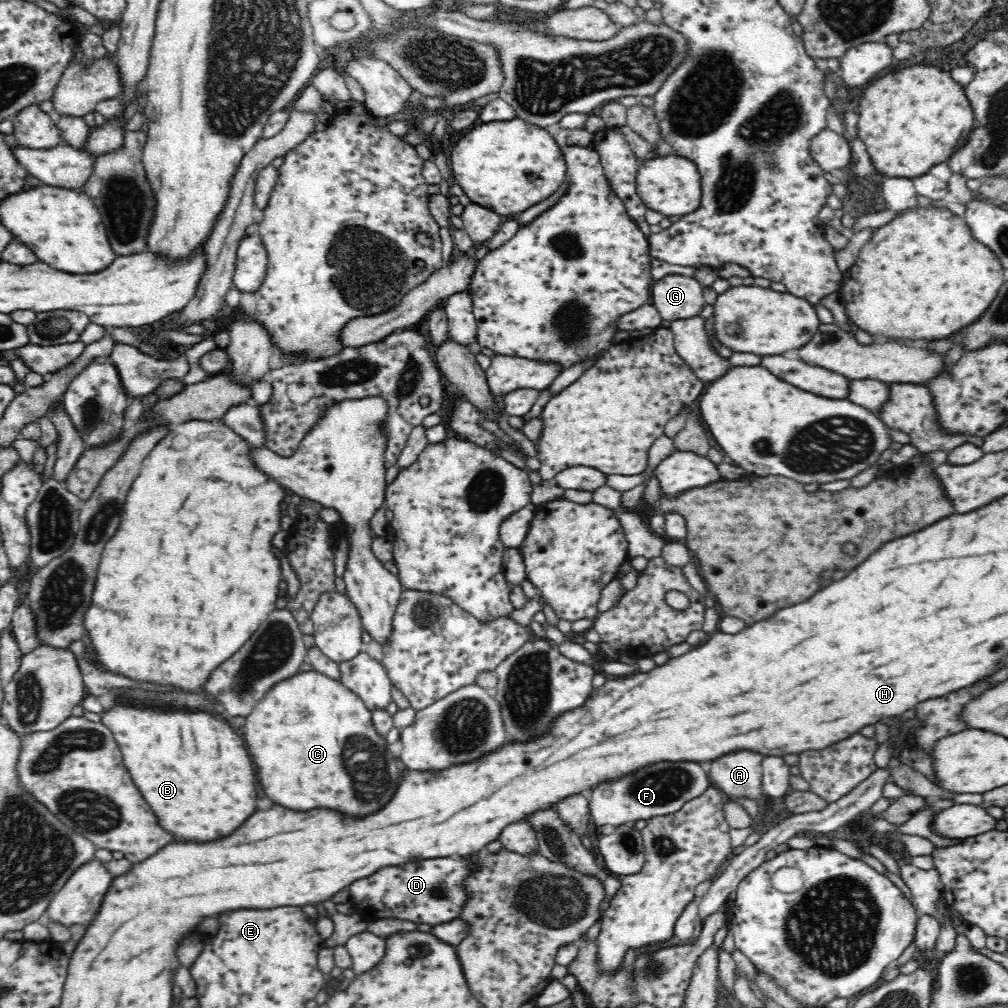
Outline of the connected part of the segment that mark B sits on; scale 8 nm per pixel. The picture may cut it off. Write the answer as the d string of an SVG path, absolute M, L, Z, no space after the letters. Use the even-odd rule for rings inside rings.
M117 701L101 715L101 723L107 726L118 743L122 761L128 768L134 784L156 812L162 828L172 832L180 840L216 840L236 830L248 814L256 810L256 774L250 756L244 748L244 740L228 726L227 717L214 712L186 712L172 710L162 714L160 708L138 708L130 701Z

